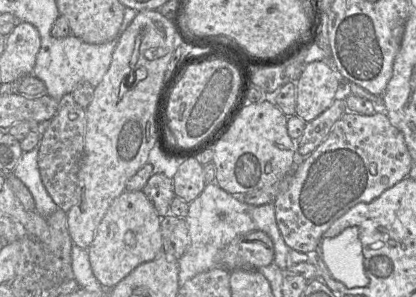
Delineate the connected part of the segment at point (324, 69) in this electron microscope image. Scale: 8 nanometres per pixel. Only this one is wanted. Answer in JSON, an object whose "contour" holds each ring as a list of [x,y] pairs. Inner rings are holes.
{"contour":[[[315,60],[305,66],[296,84],[296,108],[295,114],[306,123],[312,121],[322,112],[324,112],[336,98],[341,80],[344,78],[338,70],[332,70],[324,61]]]}

